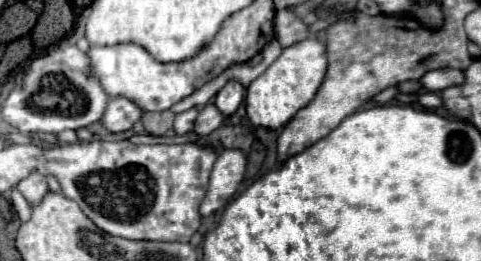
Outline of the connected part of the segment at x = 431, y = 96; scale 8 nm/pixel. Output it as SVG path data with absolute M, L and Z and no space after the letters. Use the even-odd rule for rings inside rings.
M423 91L417 101L419 101L419 105L423 105L425 109L437 109L437 107L441 105L441 97L435 95L435 93L431 93L431 91Z

